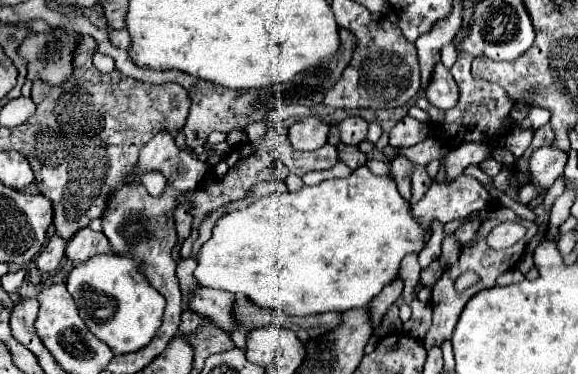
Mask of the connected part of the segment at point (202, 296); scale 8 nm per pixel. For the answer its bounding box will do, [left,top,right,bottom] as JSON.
[190,288,238,332]

